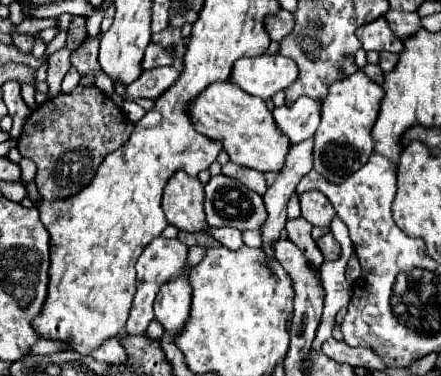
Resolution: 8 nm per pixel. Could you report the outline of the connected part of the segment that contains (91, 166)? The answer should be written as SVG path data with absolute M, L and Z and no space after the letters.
M77 85L71 93L59 93L39 105L23 125L17 149L37 165L37 191L43 199L55 201L79 193L89 185L105 155L119 149L131 135L133 123L115 115L113 101L95 85Z

